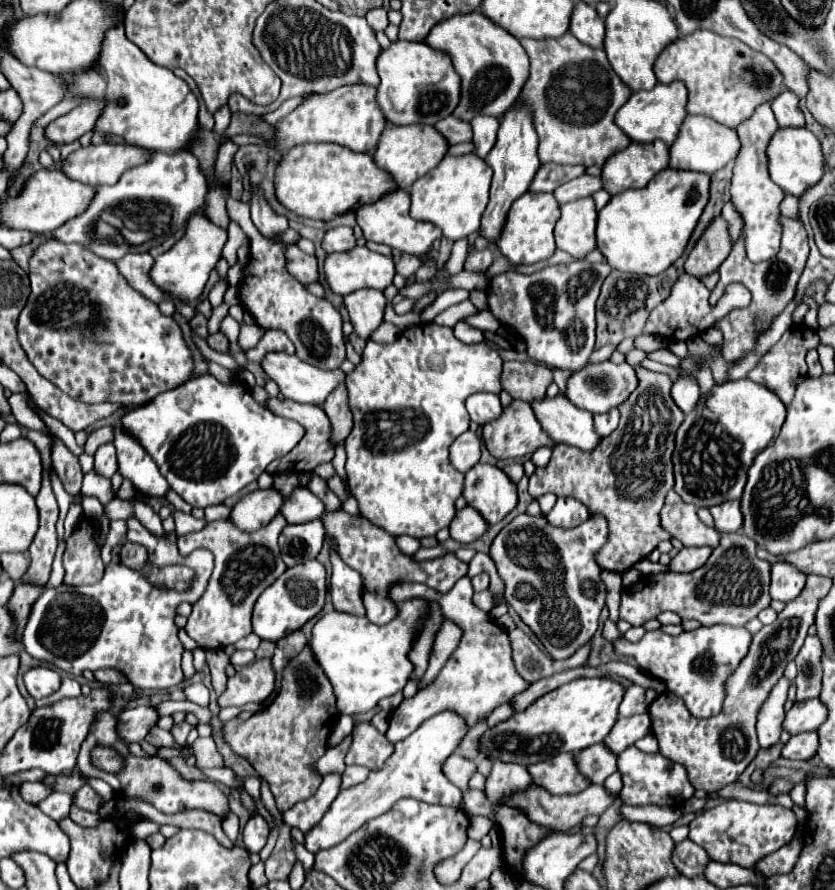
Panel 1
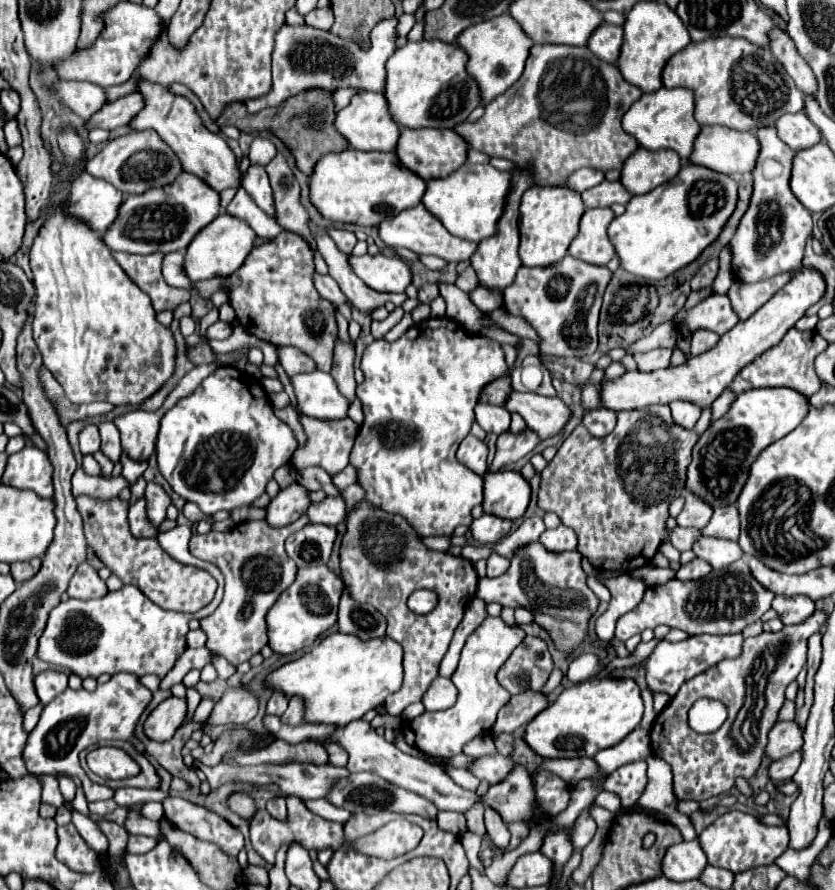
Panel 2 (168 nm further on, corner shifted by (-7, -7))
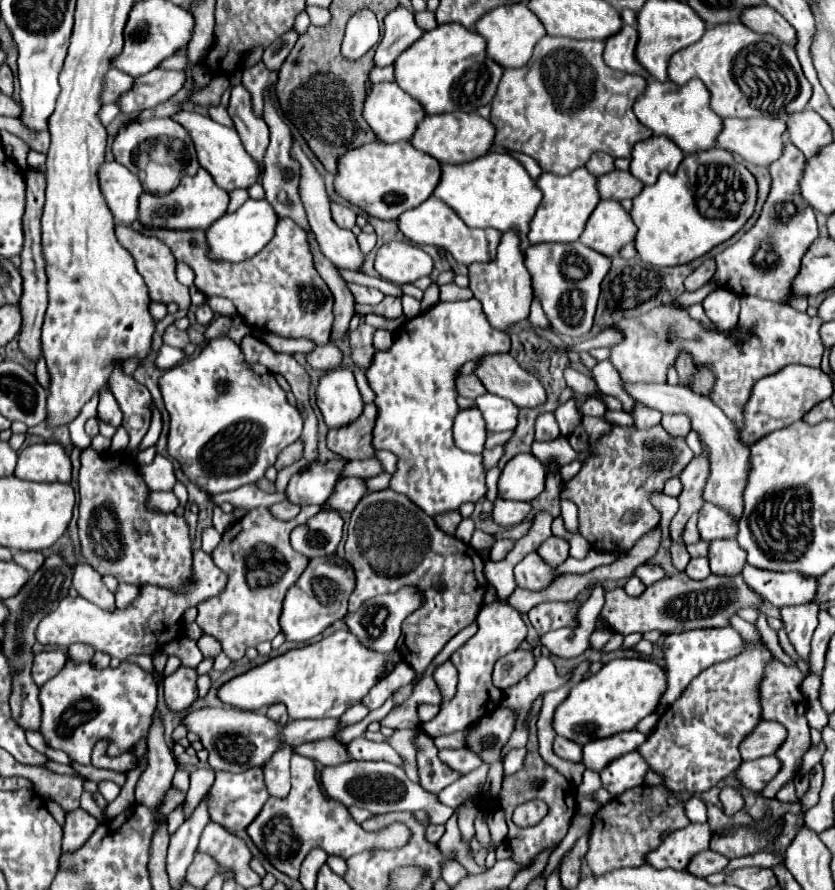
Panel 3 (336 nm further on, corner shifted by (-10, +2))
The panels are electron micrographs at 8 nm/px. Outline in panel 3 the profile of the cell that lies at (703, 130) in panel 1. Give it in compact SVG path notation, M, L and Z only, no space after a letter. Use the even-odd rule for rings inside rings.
M725 118L717 146L725 148L745 162L769 166L785 148L787 124L781 118Z

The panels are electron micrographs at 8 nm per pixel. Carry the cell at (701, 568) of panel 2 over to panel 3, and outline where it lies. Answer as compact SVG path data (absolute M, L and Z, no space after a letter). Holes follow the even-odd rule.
M691 558L685 574L687 574L689 578L693 578L693 580L705 580L705 578L711 574L711 570L709 570L709 560L707 560L707 558Z

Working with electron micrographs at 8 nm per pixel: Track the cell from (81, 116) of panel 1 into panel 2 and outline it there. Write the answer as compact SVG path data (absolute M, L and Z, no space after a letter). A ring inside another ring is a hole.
M130 93L126 97L120 97L112 103L104 103L104 109L96 113L96 117L90 117L86 121L86 129L106 129L112 131L116 127L128 125L128 121L144 107L144 99L140 93Z

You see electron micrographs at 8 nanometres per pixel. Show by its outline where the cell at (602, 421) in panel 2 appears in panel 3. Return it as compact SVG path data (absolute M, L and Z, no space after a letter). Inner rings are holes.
M589 398L589 400L583 402L581 412L583 412L585 416L605 416L607 406L605 406L601 400L597 400L597 398Z

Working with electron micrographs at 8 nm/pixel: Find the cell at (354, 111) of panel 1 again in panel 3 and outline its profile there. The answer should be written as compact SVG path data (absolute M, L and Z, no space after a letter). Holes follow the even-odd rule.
M379 82L379 84L373 84L367 94L363 116L365 116L367 124L373 128L373 132L377 134L377 138L381 142L391 144L391 142L411 140L411 136L417 130L417 124L425 118L425 110L415 98L411 98L407 92L403 92L397 86L397 82Z

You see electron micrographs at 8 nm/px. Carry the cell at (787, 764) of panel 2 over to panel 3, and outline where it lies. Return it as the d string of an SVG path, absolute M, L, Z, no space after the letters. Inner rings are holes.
M765 756L765 758L759 758L759 760L743 762L735 770L735 778L739 780L739 784L743 788L753 790L753 792L759 792L779 772L779 764L781 762L775 756Z

